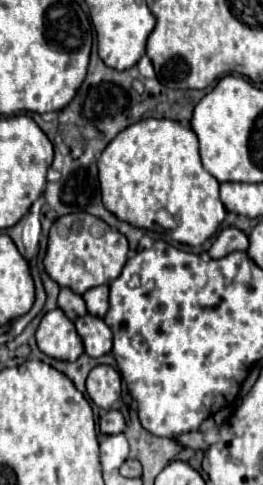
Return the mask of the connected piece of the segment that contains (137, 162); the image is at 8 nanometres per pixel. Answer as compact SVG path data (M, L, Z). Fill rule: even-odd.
M143 119L121 131L99 157L99 187L103 205L133 227L151 231L157 229L159 211L175 215L173 233L163 235L191 247L213 237L227 213L219 199L219 181L201 165L197 135L169 119Z

